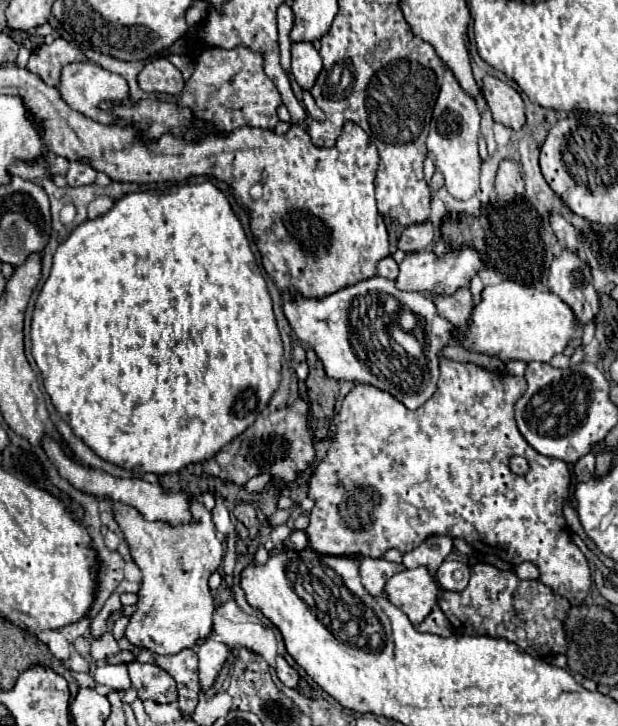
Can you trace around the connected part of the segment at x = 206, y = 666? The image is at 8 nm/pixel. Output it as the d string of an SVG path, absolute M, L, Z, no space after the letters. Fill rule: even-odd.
M208 637L198 649L198 671L200 671L200 695L204 695L216 681L224 661L228 657L228 647L224 643Z

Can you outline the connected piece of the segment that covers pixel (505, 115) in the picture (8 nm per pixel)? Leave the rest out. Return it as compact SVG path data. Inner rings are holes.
M486 75L482 83L482 93L484 99L492 111L494 121L520 131L526 123L524 115L524 101L516 89L512 89L508 83Z

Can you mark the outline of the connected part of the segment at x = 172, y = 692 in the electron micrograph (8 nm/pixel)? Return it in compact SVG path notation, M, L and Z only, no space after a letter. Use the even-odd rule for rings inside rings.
M128 663L130 681L138 691L140 701L152 699L154 703L174 703L178 697L174 679L152 663Z

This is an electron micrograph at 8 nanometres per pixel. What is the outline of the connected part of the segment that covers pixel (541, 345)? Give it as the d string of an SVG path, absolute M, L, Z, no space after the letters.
M502 281L488 285L482 293L482 303L472 311L472 323L464 333L464 347L494 355L502 361L542 361L550 363L554 355L564 353L574 337L578 321L572 309L554 293L538 291L534 287L520 285L516 281Z

